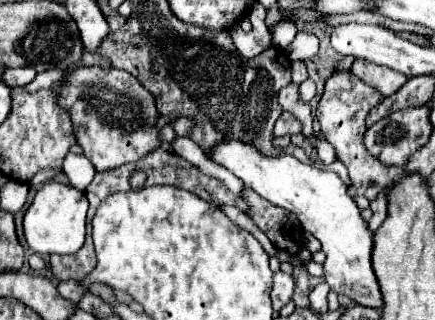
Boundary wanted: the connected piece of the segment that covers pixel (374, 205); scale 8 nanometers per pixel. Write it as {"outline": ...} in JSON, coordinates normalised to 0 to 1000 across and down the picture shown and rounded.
{"outline":[[[887,588],[887,594],[878,594],[878,606],[869,606],[869,619],[864,619],[864,625],[855,625],[855,631],[851,631],[851,650],[855,650],[855,663],[864,669],[864,706],[874,706],[874,700],[887,688],[887,669],[892,669],[887,600],[892,600],[892,588]]]}

